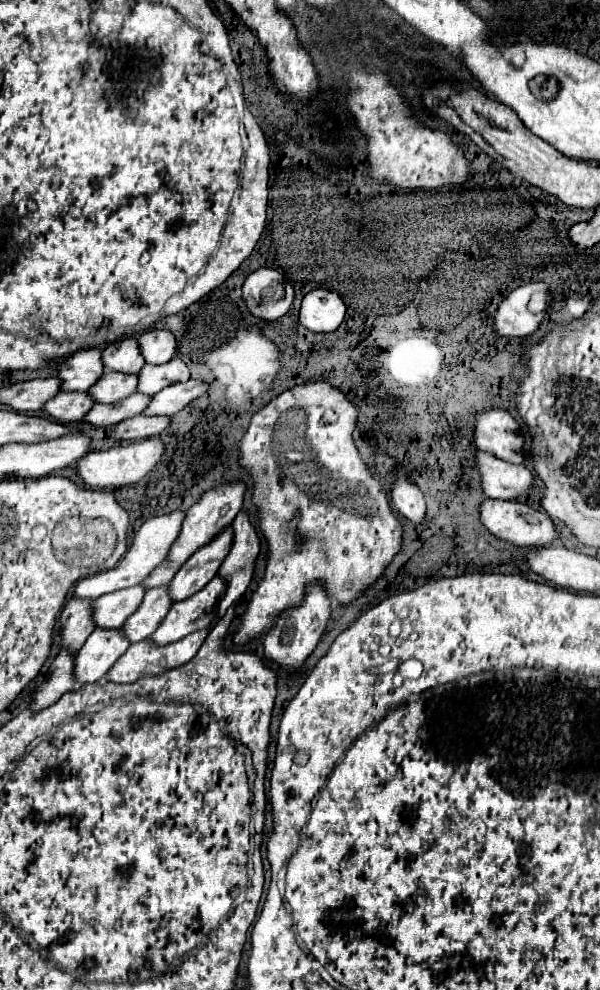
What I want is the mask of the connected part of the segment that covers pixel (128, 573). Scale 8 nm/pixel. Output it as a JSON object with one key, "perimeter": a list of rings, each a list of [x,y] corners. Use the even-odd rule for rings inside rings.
{"perimeter":[[[175,511],[169,515],[161,515],[161,517],[153,517],[149,521],[145,521],[141,525],[141,529],[135,533],[131,547],[127,549],[123,561],[119,561],[113,569],[109,571],[101,571],[97,575],[85,577],[75,585],[73,597],[75,599],[97,599],[101,595],[119,591],[119,589],[127,589],[127,587],[135,587],[141,585],[141,579],[145,579],[145,575],[149,575],[149,571],[153,571],[153,567],[157,567],[157,563],[165,561],[165,555],[169,553],[169,547],[173,545],[173,539],[177,539],[179,531],[181,531],[181,521],[183,521],[185,513],[183,511]]]}

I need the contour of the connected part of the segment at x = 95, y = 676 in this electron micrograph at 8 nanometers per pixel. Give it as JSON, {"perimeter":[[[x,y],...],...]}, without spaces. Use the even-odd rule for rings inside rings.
{"perimeter":[[[95,629],[81,647],[81,651],[77,651],[75,655],[73,663],[75,689],[105,677],[109,667],[113,667],[113,663],[127,651],[129,645],[131,645],[129,639],[121,637],[119,629],[115,631]]]}

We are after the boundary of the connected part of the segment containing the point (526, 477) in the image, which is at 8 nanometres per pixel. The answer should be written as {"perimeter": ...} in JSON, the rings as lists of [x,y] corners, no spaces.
{"perimeter":[[[475,451],[481,489],[489,499],[515,499],[533,491],[533,473],[523,465],[497,459],[489,451]]]}

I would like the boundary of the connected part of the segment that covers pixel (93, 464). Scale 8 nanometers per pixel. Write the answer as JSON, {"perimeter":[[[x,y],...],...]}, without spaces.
{"perimeter":[[[159,439],[135,441],[135,443],[127,443],[123,447],[117,445],[117,447],[111,447],[107,451],[91,451],[91,453],[87,453],[85,457],[81,457],[75,463],[75,471],[83,479],[83,483],[87,483],[89,487],[101,487],[101,489],[123,487],[123,485],[137,483],[139,479],[143,479],[157,465],[163,451],[165,451],[165,445]]]}

